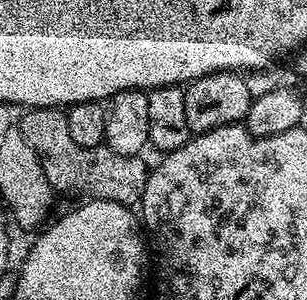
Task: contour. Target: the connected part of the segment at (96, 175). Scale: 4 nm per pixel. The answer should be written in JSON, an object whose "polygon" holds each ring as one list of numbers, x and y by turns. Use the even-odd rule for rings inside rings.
{"polygon":[[30,108,26,110,17,123,19,132,29,142,29,147,37,155,41,169,44,170,45,177,48,178,50,187,58,194,73,193,85,199,111,200,114,203,122,203,123,206,134,206,142,200,144,187,150,175,149,165,142,159,142,156,130,156,113,153,106,144,85,149,77,145,69,137,68,119,60,108]]}

